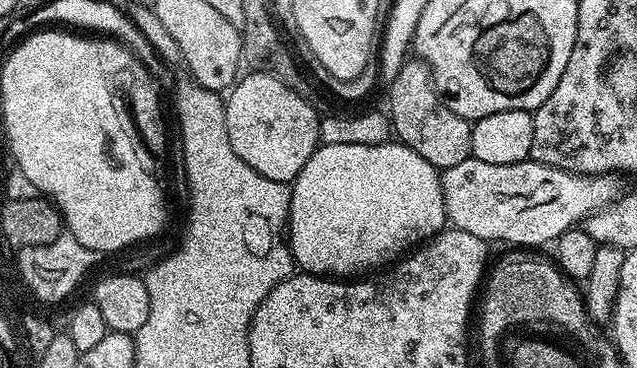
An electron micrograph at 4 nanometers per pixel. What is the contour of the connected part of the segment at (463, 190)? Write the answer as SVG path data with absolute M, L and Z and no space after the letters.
M469 155L463 162L441 172L441 189L445 203L445 219L452 227L467 230L475 238L486 242L506 240L509 244L545 244L555 242L559 234L580 225L594 212L613 203L619 196L616 175L580 176L578 172L559 170L555 166L527 159L511 162L507 166L494 166L491 162L479 162Z

